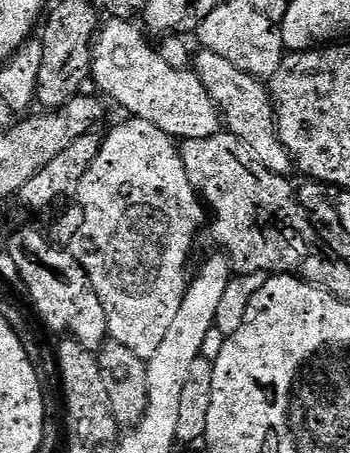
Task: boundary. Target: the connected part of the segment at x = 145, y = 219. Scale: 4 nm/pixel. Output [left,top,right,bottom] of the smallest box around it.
[68,118,207,361]

